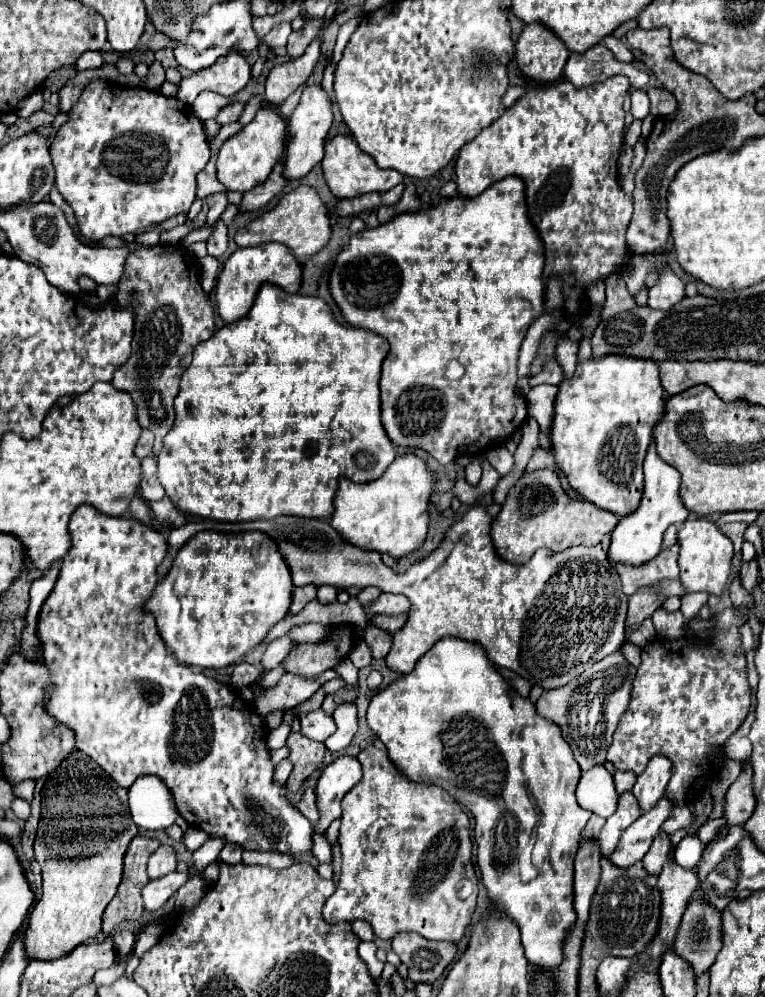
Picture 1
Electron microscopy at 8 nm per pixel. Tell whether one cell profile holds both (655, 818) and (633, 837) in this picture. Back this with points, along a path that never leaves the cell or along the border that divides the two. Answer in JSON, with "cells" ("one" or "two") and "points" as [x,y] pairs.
{"cells":"one","points":[[648,832]]}

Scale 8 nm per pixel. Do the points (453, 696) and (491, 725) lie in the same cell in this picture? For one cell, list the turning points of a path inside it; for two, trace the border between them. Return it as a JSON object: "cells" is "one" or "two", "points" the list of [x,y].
{"cells":"one","points":[[473,707]]}

